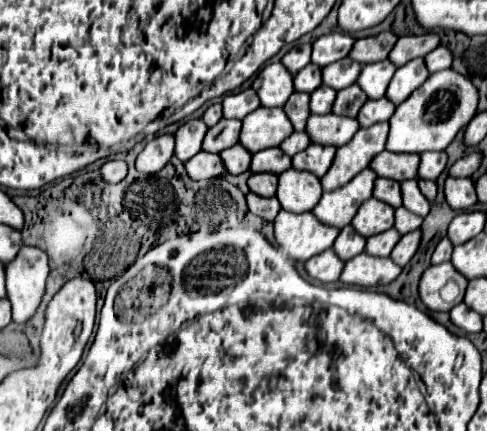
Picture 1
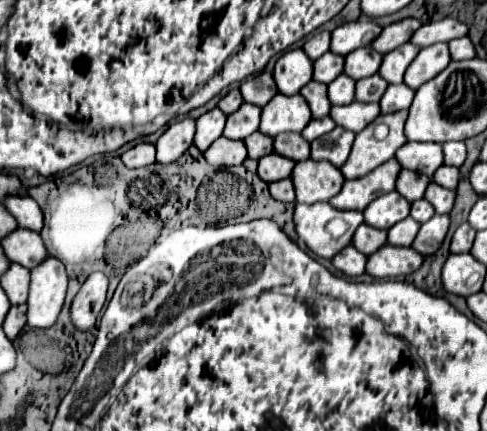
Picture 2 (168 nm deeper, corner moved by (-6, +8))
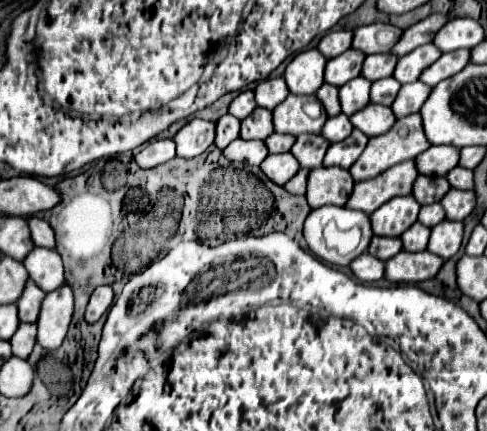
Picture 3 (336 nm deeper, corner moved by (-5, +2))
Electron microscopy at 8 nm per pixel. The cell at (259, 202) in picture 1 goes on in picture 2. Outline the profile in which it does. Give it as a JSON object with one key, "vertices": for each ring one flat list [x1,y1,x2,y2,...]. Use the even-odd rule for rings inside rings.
{"vertices":[[290,178,268,184,268,190,270,190,270,196,278,202,294,202,294,188]]}

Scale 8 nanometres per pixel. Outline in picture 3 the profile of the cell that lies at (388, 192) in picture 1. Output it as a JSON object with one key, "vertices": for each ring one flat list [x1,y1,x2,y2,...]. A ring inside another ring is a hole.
{"vertices":[[419,176,413,186,413,196,419,204,433,204,433,202,439,202,449,190,451,190,451,184,445,178]]}

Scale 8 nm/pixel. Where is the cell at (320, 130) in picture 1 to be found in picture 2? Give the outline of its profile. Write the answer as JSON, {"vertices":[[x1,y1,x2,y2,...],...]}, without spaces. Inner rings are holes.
{"vertices":[[352,102,346,106,332,106,330,110,330,118,334,118,336,126,342,126,356,134,362,132,370,122,374,122,378,114,380,114,378,104,360,104,360,102]]}

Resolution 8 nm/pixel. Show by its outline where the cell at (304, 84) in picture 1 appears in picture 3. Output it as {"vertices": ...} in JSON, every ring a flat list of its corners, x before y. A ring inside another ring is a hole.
{"vertices":[[347,50,345,54,327,62,325,82,333,86,343,86,345,82,357,78,361,74,365,54,361,50]]}

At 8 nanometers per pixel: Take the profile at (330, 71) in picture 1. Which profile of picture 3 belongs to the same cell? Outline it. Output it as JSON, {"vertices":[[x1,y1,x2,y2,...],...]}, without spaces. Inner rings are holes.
{"vertices":[[371,54,365,58,363,62,363,76,369,78,371,82,375,80,381,80,381,78,387,78,387,76,393,76,393,70,397,66,397,56,395,54]]}

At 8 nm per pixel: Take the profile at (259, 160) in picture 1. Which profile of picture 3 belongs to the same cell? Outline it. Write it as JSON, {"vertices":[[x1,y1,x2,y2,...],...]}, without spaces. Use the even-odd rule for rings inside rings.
{"vertices":[[301,134,297,136,297,142,291,152,303,168,319,168,323,166,323,156,329,146,331,142,321,134]]}

